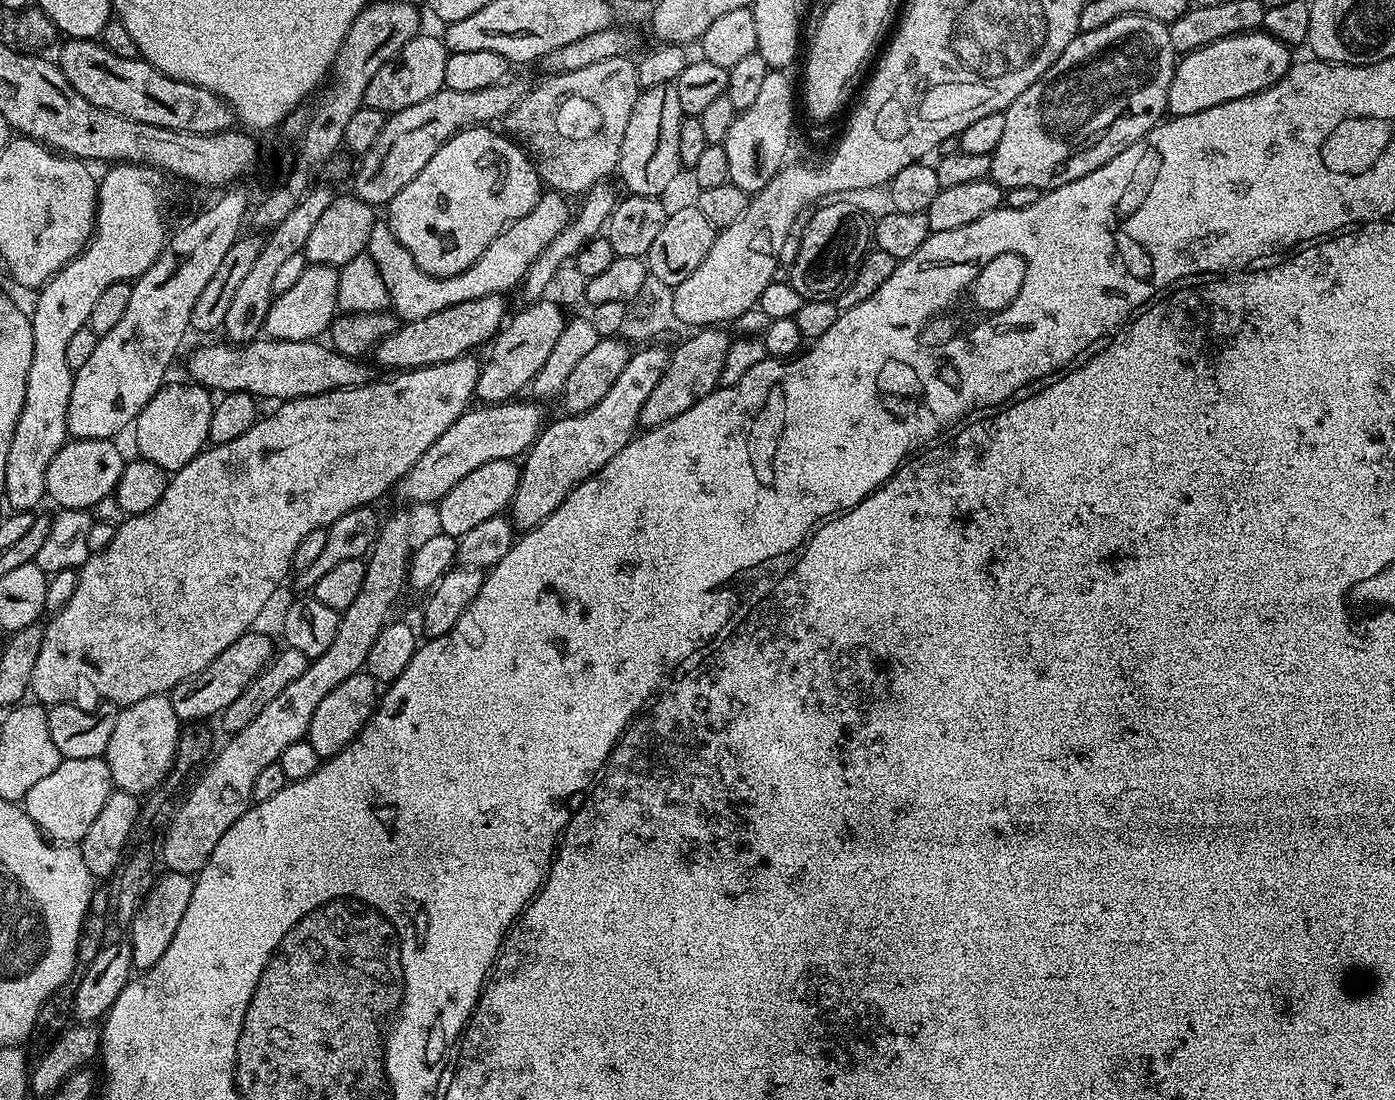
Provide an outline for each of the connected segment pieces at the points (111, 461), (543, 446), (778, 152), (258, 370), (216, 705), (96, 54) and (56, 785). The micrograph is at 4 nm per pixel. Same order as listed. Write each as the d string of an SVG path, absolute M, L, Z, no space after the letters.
M73 439L65 443L63 448L54 454L50 466L46 470L46 496L50 501L60 504L61 509L83 508L85 510L95 509L95 504L100 504L104 499L111 497L118 486L118 478L122 478L122 470L126 463L126 456L120 453L120 448L116 445L115 439L110 440L78 440Z
M654 346L641 347L641 352L633 351L629 355L626 366L622 366L622 374L614 378L614 386L606 390L606 398L602 398L598 406L590 406L585 412L561 415L561 420L549 423L537 436L519 465L520 481L510 505L510 519L517 529L536 528L550 518L583 480L602 470L602 466L634 438L640 424L642 402L646 402L654 386L662 382L670 355L667 347L650 347Z
M784 70L768 71L758 98L746 106L746 110L736 113L734 122L730 122L730 130L726 130L723 146L730 169L728 183L738 186L738 190L746 190L750 194L761 192L789 159L788 147L792 144L796 108L798 112L798 88L792 85L788 75Z
M257 338L248 344L204 344L192 352L188 372L193 381L216 394L249 392L251 396L283 402L299 396L321 396L336 388L360 388L373 383L373 365L360 358L344 356L331 347L323 348L316 340L286 342Z
M256 631L242 633L234 642L230 642L230 646L226 646L226 650L222 650L222 654L218 654L218 658L214 658L214 662L210 662L210 666L206 666L206 670L178 682L178 686L172 688L170 699L174 706L174 714L178 714L181 722L208 722L211 721L211 716L212 719L219 717L220 713L226 710L226 706L230 706L230 702L234 702L234 698L238 698L238 694L242 694L242 690L246 690L246 686L250 686L250 682L254 682L257 674L271 662L274 655L272 640Z
M69 39L65 44L68 45L61 50L58 57L60 68L66 74L70 86L74 86L74 90L78 90L82 98L94 102L94 106L105 108L119 116L134 118L134 122L150 122L150 126L166 126L175 132L209 136L211 132L226 132L233 127L234 113L227 100L221 100L202 86L175 80L173 76L159 72L153 64L149 64L143 58L118 58L118 54L114 54L109 48L105 48L103 43L96 40Z
M103 756L61 759L58 770L42 778L24 795L22 807L36 828L49 841L64 846L75 845L90 830L90 822L98 818L106 798L114 790L110 766Z

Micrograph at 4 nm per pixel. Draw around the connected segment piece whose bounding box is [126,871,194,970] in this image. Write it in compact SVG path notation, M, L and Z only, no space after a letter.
M165 871L163 875L157 875L151 881L127 929L126 943L132 947L132 967L136 970L153 968L158 958L166 954L166 946L174 942L174 930L178 930L178 922L182 922L182 914L186 914L186 906L190 906L190 894L194 894L192 876L170 871Z

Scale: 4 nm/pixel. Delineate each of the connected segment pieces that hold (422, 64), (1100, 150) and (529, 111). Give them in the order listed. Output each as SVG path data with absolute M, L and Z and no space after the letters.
M418 34L410 42L406 42L399 56L383 64L378 74L370 78L364 95L367 107L391 114L398 110L406 110L406 106L414 106L417 102L430 98L430 94L438 94L438 90L444 87L446 62L450 53L439 35L424 35Z
M1123 16L1122 18L1114 18L1114 22L1106 22L1106 26L1098 26L1098 30L1077 32L1076 37L1070 42L1070 46L1066 46L1066 50L1062 50L1062 54L1053 64L1030 87L1022 90L1022 94L1018 94L1018 98L1014 98L1010 107L1004 109L1006 127L998 146L992 151L991 180L1005 190L1018 186L1034 186L1041 190L1051 190L1058 186L1066 186L1066 182L1074 182L1078 178L1098 170L1098 166L1110 162L1110 158L1114 158L1122 150L1126 150L1134 142L1138 142L1149 130L1165 119L1168 112L1170 82L1176 73L1177 63L1178 53L1170 42L1168 25L1149 16Z
M615 56L606 58L606 62L594 62L594 66L582 70L548 76L537 88L529 87L526 95L502 117L503 131L528 155L528 161L536 167L541 181L551 191L583 194L595 184L607 181L608 175L617 171L626 122L630 122L630 110L634 110L634 102L642 91L636 64L630 61L628 56Z

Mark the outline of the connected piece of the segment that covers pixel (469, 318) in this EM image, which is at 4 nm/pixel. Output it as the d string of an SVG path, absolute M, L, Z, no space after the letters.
M485 294L468 296L445 304L426 318L409 320L393 327L392 331L376 343L375 363L391 370L429 368L442 362L450 362L459 356L475 353L479 344L487 345L505 323L504 300L500 296Z

